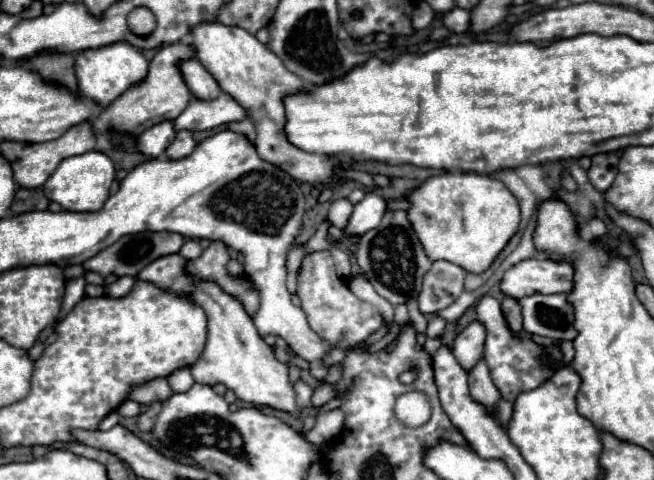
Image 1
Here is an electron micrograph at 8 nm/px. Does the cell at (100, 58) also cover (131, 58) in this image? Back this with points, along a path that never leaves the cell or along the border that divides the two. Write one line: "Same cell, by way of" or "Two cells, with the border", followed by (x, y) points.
Same cell, by way of (110, 53)

